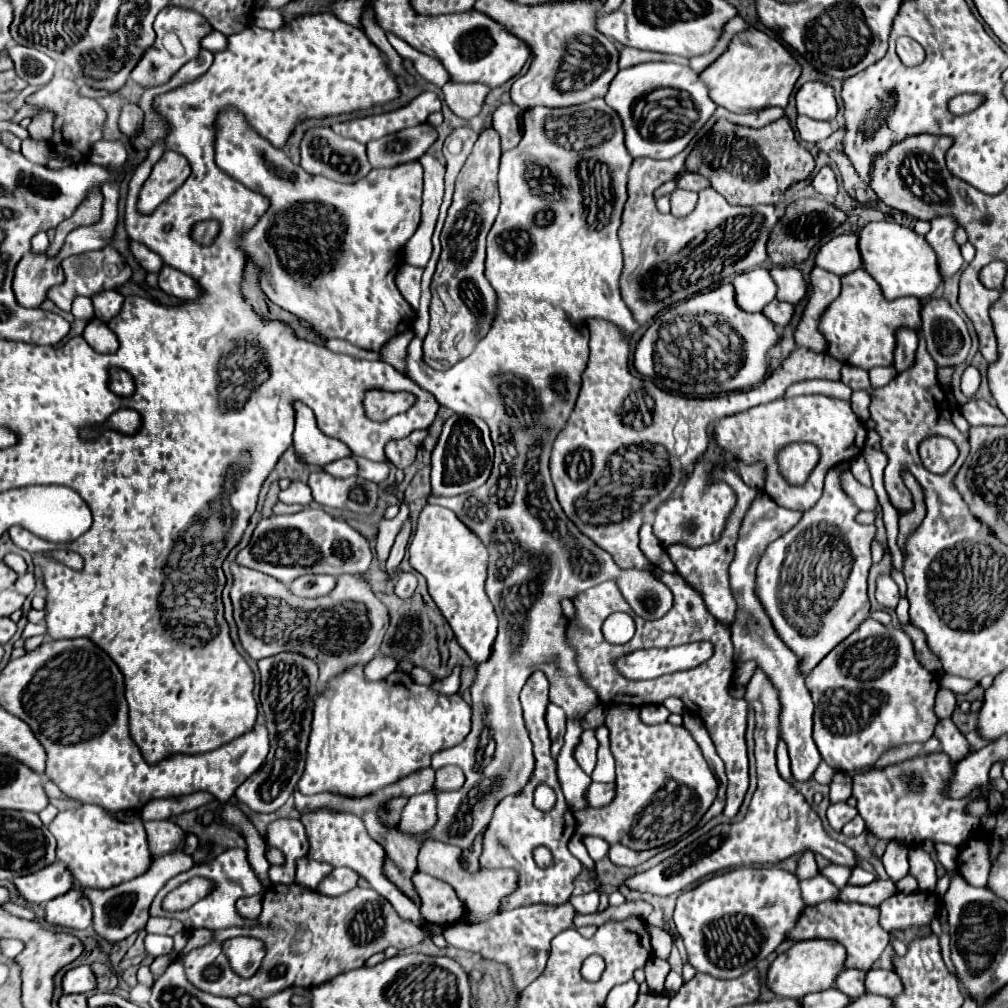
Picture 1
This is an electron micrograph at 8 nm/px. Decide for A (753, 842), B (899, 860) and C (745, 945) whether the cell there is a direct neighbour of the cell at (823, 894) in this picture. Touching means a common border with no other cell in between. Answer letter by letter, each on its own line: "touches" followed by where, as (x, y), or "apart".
A: apart
B: apart
C: touches (801, 894)

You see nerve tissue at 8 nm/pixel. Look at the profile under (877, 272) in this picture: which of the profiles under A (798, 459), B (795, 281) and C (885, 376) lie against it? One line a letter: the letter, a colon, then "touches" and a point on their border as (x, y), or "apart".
A: apart
B: apart
C: apart

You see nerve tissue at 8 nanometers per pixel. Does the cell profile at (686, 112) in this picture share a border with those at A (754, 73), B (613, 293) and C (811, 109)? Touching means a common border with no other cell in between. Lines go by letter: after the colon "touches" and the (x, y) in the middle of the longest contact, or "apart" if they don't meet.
A: touches (706, 90)
B: touches (621, 127)
C: apart

